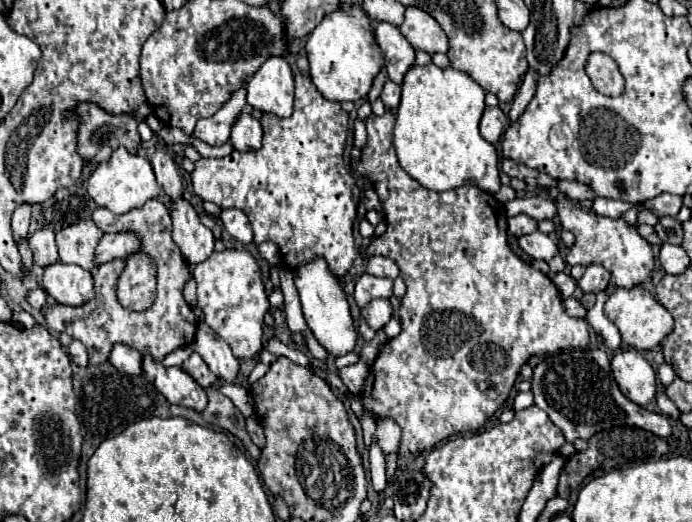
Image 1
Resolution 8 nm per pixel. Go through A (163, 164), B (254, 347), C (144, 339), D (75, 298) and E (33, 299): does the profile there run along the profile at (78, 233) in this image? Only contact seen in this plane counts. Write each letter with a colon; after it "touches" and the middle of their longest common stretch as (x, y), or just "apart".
A: apart
B: apart
C: touches (96, 226)
D: touches (76, 264)
E: apart

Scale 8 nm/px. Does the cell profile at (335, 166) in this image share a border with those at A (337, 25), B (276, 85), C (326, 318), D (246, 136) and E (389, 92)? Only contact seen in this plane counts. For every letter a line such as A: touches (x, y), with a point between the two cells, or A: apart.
A: touches (321, 93)
B: touches (292, 105)
C: touches (325, 261)
D: touches (261, 140)
E: apart

